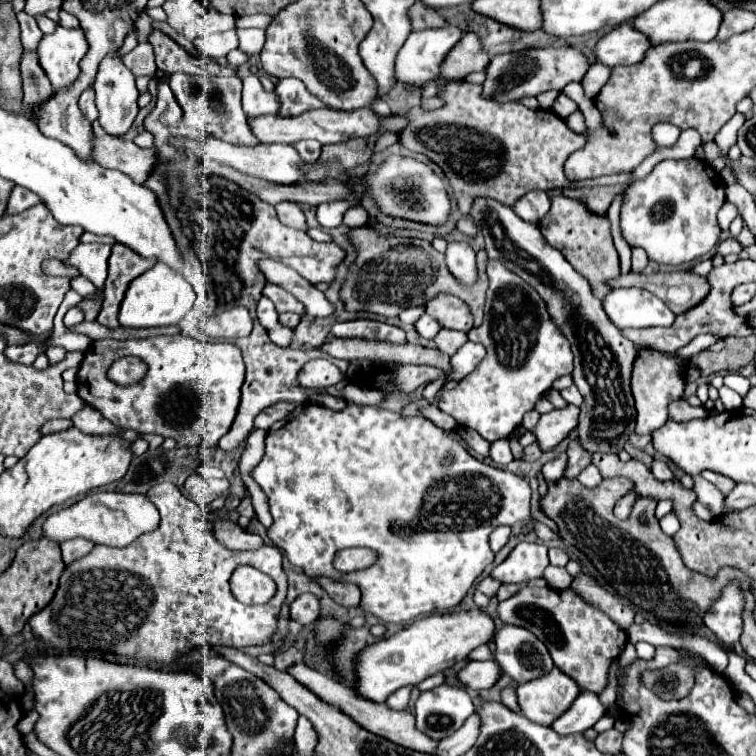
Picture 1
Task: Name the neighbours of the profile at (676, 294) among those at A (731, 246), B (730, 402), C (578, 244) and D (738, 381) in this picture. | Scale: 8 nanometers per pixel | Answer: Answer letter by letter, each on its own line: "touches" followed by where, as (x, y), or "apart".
A: apart
B: apart
C: touches (612, 278)
D: apart

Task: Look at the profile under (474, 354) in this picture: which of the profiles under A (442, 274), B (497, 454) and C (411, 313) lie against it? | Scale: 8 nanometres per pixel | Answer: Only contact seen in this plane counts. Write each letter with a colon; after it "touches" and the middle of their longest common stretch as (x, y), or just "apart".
A: apart
B: apart
C: apart

